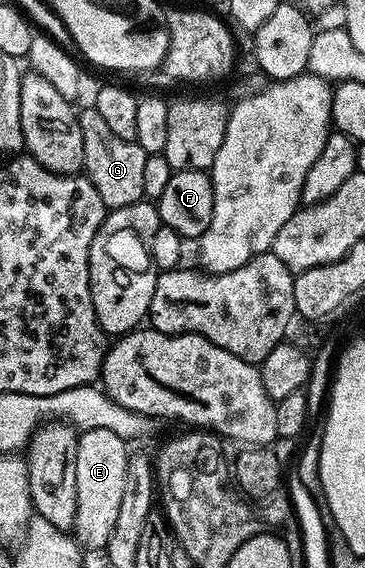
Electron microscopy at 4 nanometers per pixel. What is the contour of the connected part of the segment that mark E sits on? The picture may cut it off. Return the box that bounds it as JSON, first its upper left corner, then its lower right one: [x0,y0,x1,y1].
[73,430,128,549]

